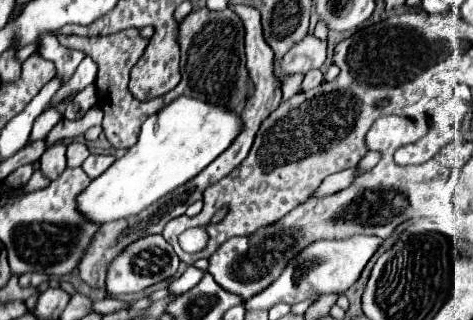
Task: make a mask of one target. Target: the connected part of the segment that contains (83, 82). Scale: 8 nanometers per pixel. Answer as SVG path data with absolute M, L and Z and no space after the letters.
M85 57L77 69L79 69L77 75L71 77L69 85L63 85L63 87L55 93L55 97L51 99L49 107L55 107L57 103L61 103L61 101L63 101L61 97L65 97L65 95L69 95L69 93L73 93L73 91L81 91L81 89L85 89L87 85L95 83L95 77L97 77L97 65L95 65L95 61L93 61L91 57Z

